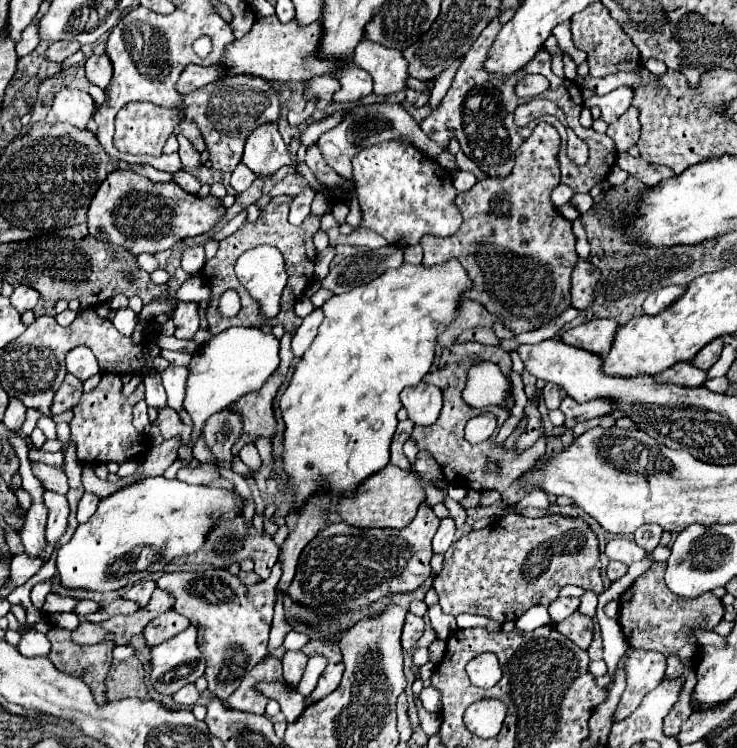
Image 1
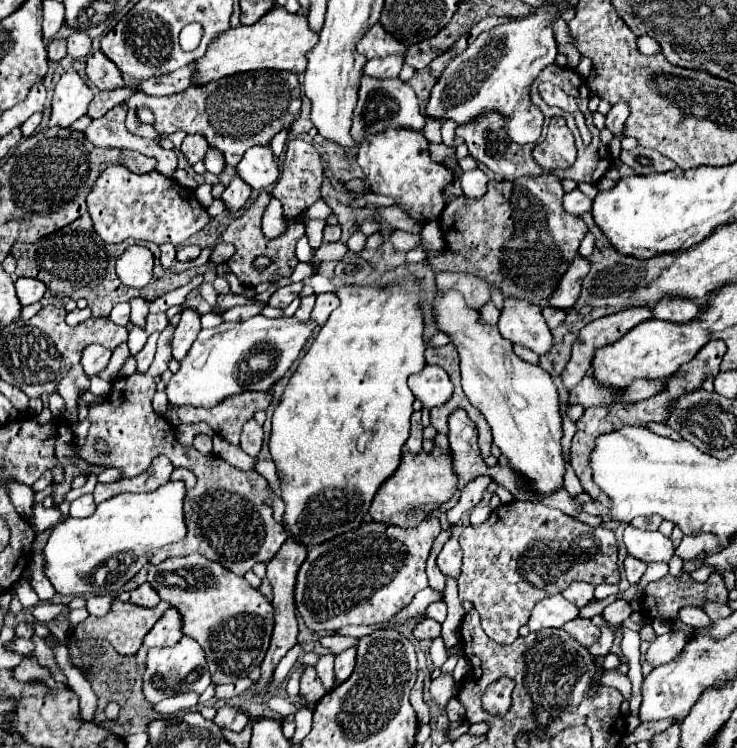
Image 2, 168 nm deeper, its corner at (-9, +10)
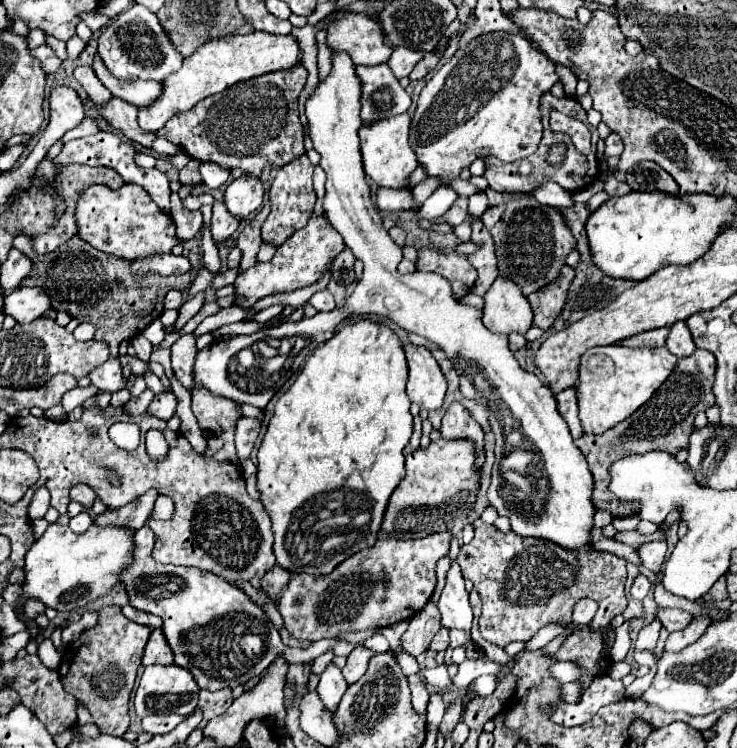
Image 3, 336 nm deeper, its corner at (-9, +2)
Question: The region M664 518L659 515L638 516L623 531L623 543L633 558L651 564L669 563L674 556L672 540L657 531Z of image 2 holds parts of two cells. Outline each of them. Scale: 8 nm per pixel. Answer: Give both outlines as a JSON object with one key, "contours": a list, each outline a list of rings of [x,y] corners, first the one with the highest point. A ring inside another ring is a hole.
{"contours":[[[[659,515],[638,516],[631,520],[631,524],[633,527],[638,528],[638,530],[657,531],[663,520],[664,518],[661,518]]],[[[631,523],[623,531],[623,543],[629,555],[647,564],[669,563],[674,556],[674,545],[671,541],[659,531],[638,530]]]]}

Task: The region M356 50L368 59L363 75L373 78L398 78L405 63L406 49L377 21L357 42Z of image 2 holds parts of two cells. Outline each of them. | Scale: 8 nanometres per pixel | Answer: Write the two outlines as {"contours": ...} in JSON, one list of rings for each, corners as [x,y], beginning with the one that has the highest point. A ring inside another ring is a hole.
{"contours":[[[[379,21],[367,30],[363,38],[357,42],[356,50],[358,54],[362,54],[368,60],[390,56],[390,54],[406,55],[405,46],[388,34]]],[[[390,54],[368,60],[363,68],[363,75],[373,78],[398,78],[401,67],[405,63],[405,55]]]]}

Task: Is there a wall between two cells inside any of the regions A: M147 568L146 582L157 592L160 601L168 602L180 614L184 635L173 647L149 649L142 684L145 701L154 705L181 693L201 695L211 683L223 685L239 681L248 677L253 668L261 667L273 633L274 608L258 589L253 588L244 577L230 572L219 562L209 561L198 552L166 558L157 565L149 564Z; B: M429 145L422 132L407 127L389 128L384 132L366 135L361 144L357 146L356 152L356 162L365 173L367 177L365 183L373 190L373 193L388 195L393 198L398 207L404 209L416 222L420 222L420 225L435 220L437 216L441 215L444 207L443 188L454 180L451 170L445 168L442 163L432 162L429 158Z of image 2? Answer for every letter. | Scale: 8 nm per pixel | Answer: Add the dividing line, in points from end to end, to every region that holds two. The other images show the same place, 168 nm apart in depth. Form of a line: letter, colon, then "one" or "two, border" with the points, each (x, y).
A: two, border (184, 635), (190, 636), (204, 652), (212, 682)
B: one

